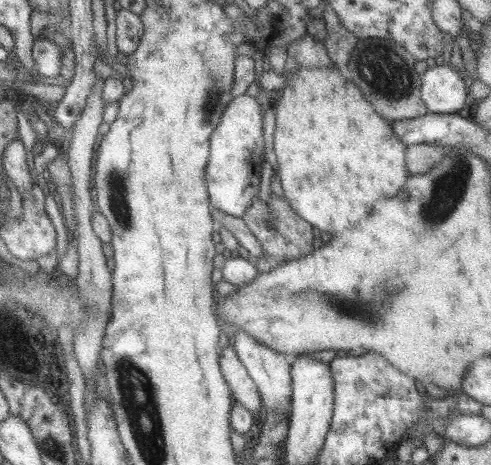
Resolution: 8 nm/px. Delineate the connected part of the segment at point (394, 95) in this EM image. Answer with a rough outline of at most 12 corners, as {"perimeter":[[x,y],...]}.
{"perimeter":[[361,39],[344,71],[374,111],[428,112],[415,59],[389,39]]}

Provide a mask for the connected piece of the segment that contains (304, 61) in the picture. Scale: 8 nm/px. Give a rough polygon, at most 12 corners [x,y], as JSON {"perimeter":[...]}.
{"perimeter":[[305,33],[286,47],[299,67],[333,67],[324,43]]}

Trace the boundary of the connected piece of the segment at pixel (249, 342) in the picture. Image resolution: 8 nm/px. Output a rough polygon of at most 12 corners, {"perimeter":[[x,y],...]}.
{"perimeter":[[235,330],[233,351],[263,412],[287,413],[291,359]]}

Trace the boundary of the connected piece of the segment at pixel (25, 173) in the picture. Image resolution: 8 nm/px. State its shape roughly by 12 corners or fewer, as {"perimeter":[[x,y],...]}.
{"perimeter":[[15,137],[5,153],[8,178],[23,199],[33,197],[27,148]]}

